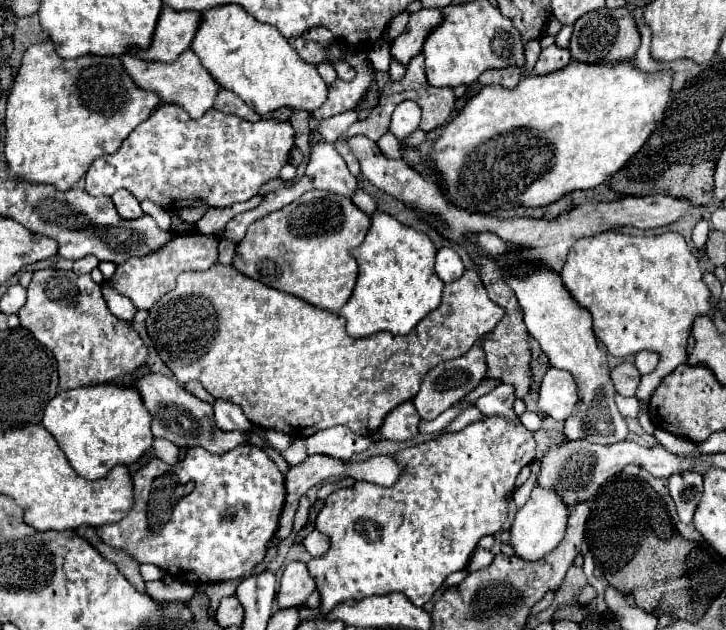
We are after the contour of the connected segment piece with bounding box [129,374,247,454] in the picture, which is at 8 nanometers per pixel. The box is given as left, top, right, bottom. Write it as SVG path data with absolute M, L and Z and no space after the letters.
M163 374L139 376L133 382L129 382L129 386L139 390L145 408L153 416L151 432L155 438L171 440L177 446L203 446L203 448L211 450L213 454L223 454L223 452L233 450L235 446L247 442L247 432L239 432L239 430L221 432L215 424L211 404L195 398L179 382L175 382Z

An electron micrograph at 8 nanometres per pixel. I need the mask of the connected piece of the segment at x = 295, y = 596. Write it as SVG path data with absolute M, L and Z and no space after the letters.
M291 562L287 564L281 576L277 604L279 608L301 606L313 590L315 590L315 580L307 572L307 566L303 562Z

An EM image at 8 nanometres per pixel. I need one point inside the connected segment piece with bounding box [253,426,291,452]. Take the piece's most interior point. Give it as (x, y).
(279, 441)

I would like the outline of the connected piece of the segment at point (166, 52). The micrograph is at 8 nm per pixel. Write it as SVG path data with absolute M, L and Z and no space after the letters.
M163 6L151 50L143 50L143 54L133 54L133 56L145 60L159 60L159 62L177 60L177 56L191 46L201 20L203 20L201 12L191 12L191 10L179 12L173 10L171 6Z

